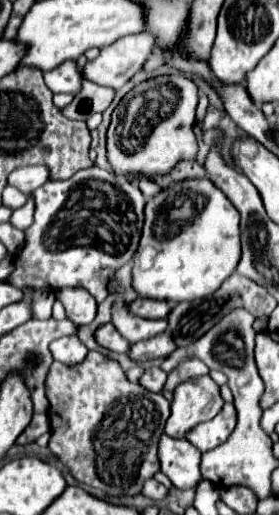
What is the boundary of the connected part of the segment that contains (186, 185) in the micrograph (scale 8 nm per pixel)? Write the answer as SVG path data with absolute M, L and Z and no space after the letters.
M188 179L166 187L162 193L146 201L146 223L140 239L140 247L132 261L132 287L142 299L166 299L172 305L180 301L194 301L212 295L224 279L228 279L240 259L240 217L232 207L228 197L214 187L214 183L204 179Z

